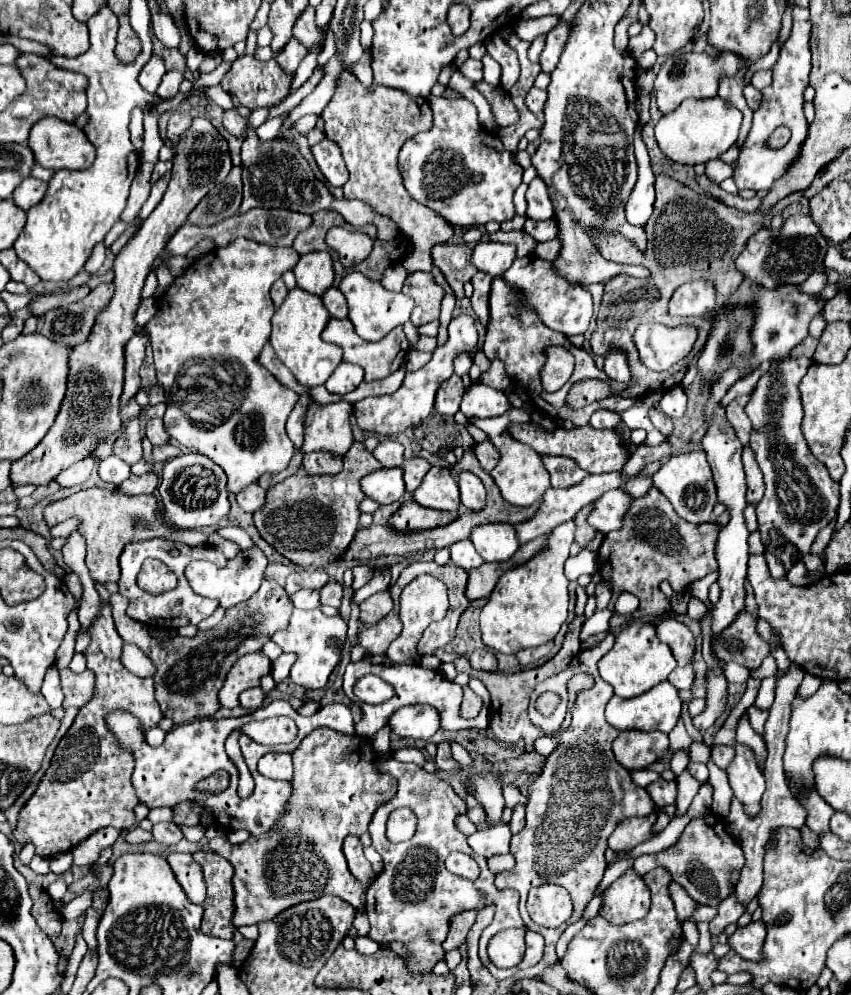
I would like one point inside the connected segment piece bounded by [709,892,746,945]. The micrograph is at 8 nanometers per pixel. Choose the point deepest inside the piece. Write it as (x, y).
(729, 911)

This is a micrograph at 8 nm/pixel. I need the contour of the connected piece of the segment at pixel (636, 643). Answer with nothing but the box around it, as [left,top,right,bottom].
[598,621,676,699]

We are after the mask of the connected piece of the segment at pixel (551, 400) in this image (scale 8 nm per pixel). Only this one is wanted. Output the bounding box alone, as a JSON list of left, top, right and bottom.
[482,277,646,425]

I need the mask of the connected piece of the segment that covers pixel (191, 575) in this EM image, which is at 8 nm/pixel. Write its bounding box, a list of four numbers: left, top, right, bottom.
[186,545,268,609]

